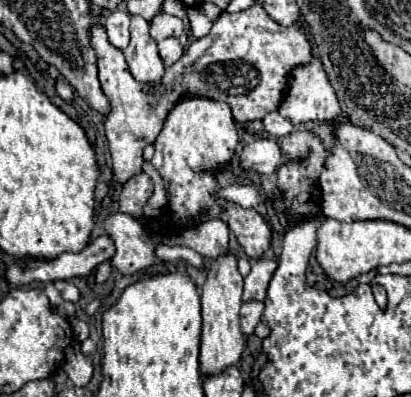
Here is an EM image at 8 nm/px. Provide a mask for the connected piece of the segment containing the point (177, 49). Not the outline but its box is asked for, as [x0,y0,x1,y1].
[159,38,183,66]

